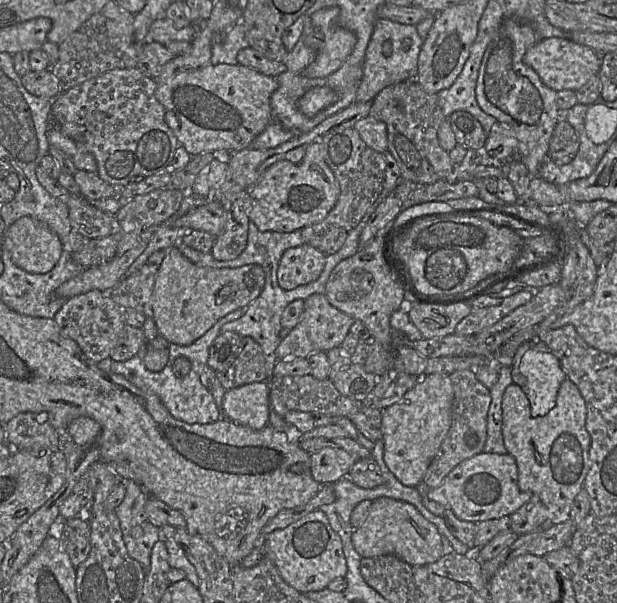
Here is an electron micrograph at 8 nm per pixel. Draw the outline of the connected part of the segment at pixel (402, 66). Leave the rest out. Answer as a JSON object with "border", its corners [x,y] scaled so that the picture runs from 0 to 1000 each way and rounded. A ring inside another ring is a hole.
{"border":[[[613,32],[606,43],[601,65],[593,81],[588,126],[582,138],[575,169],[603,167],[627,143],[676,129],[677,93],[686,65],[669,41],[655,41],[629,32]],[[624,68],[635,71],[635,88],[624,95],[619,76]]]}

